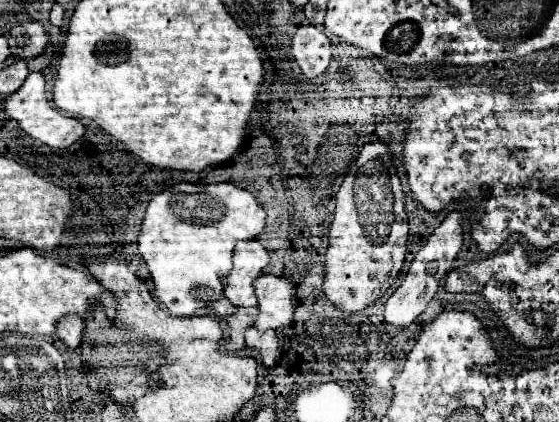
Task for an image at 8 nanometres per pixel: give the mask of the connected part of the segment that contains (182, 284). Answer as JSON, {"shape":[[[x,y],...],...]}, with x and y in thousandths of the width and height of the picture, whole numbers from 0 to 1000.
{"shape":[[[318,434],[268,476],[258,500],[250,557],[247,557],[247,600],[258,614],[268,656],[275,666],[275,685],[283,713],[315,751],[347,751],[358,732],[376,727],[383,713],[401,704],[401,675],[394,652],[415,637],[415,600],[426,571],[454,566],[472,547],[476,505],[462,486],[451,457],[415,438],[415,434],[383,434],[383,438],[358,438],[358,434]]]}

